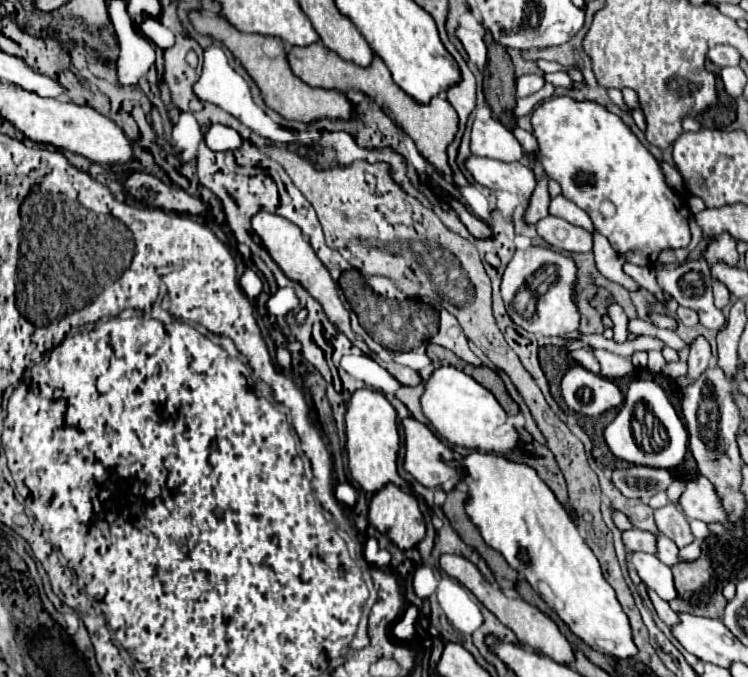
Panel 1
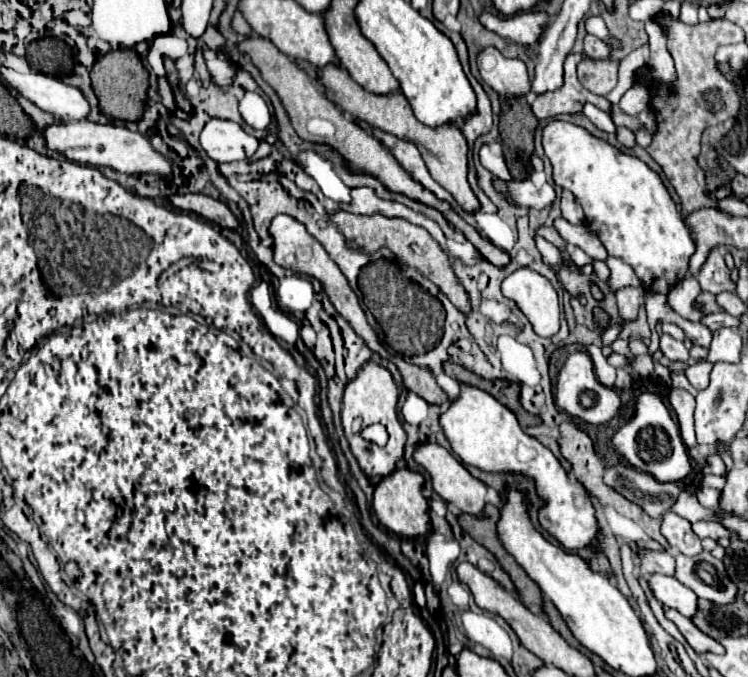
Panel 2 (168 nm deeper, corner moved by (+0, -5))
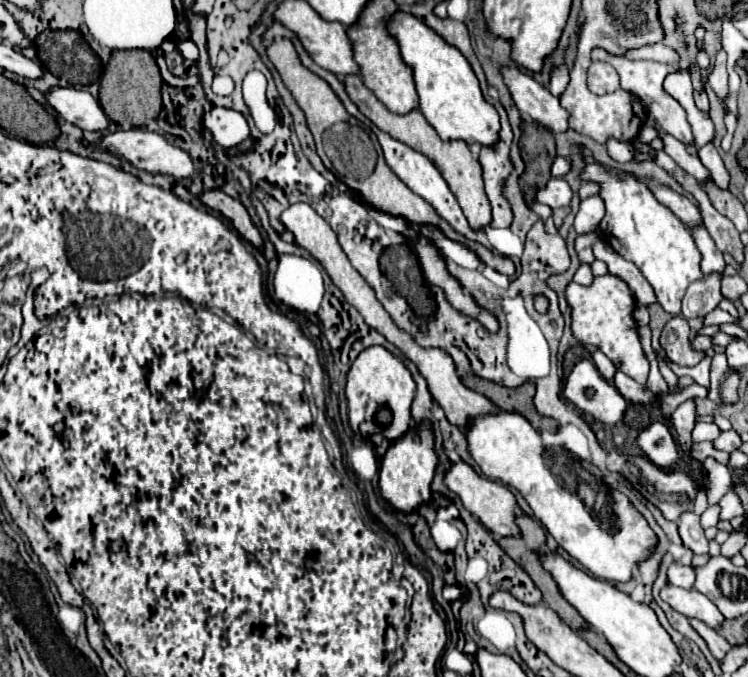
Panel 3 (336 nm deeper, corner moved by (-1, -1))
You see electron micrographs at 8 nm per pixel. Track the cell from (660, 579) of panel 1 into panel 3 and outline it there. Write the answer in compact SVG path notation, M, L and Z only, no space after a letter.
M666 585L660 591L660 597L678 613L686 615L686 617L694 617L704 621L708 627L712 629L720 629L720 625L724 623L724 615L718 611L718 607L700 591L692 589L686 591L682 587L674 587L674 585Z

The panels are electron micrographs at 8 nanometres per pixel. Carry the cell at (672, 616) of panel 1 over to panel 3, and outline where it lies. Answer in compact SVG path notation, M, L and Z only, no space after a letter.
M690 619L690 623L692 623L692 627L700 633L700 637L708 643L712 655L714 655L718 661L722 661L722 659L726 657L726 653L730 651L730 643L728 643L720 633L716 633L714 629L710 629L706 623L702 623L702 621L698 621L698 619Z

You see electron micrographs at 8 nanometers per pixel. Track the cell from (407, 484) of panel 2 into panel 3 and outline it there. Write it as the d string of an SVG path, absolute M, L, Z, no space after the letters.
M424 419L414 431L404 433L400 439L392 441L382 457L380 467L380 491L382 497L392 503L398 511L414 511L422 503L432 501L430 483L438 467L438 455L434 449L434 429L428 419Z

